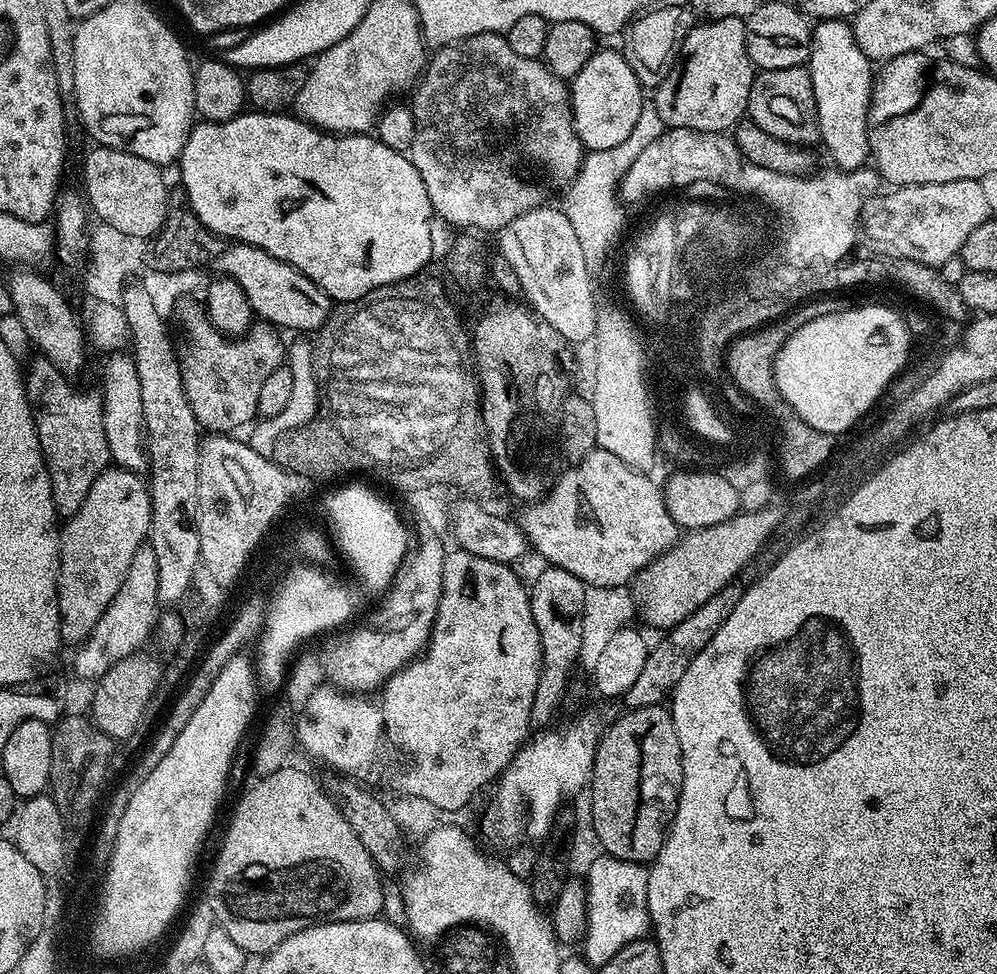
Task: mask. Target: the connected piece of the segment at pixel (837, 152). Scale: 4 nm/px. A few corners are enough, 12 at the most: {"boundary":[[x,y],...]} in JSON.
{"boundary":[[847,19],[812,30],[819,143],[841,172],[869,163],[874,64]]}

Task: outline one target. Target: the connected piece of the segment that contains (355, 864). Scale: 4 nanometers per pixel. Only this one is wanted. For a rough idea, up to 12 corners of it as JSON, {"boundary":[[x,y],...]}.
{"boundary":[[289,766],[241,798],[206,901],[247,954],[384,911],[342,810]]}

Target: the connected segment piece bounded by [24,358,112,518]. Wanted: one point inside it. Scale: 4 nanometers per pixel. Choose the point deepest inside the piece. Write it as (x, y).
(69, 421)

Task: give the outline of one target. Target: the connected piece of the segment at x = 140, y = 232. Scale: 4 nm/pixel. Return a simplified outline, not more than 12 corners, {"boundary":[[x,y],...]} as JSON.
{"boundary":[[83,153],[95,219],[144,240],[170,211],[161,165]]}

